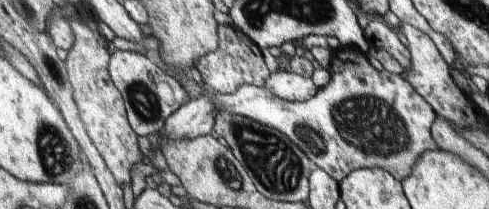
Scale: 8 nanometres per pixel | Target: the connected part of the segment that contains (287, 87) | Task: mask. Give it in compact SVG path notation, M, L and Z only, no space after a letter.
M281 70L270 74L265 87L274 95L291 102L309 100L319 90L312 82L312 78L298 75L296 72Z

